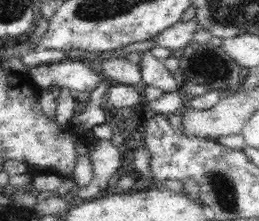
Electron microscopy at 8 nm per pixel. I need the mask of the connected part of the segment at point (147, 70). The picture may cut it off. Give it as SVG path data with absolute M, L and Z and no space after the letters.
M151 50L141 53L141 61L138 65L142 83L145 85L153 85L164 93L181 91L181 86L177 85L177 81L173 78L173 73L165 68L163 60L156 59L152 55Z

